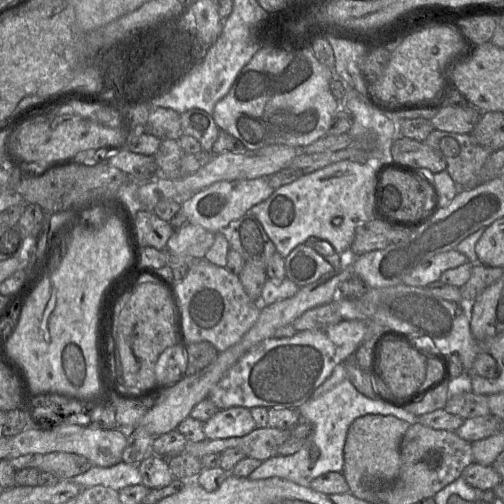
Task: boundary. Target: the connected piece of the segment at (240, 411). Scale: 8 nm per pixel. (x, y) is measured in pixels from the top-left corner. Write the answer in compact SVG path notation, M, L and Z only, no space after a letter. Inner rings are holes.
M234 406L218 410L209 420L204 422L206 439L216 440L230 437L241 437L256 429L250 410Z

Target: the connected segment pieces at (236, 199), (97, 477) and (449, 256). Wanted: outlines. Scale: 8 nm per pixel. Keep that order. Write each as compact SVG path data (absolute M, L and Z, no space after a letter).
M269 177L219 181L195 193L189 199L181 201L181 209L189 223L217 234L227 228L231 222L249 213L254 206L267 200L274 191L269 183Z
M119 462L111 467L98 467L92 466L88 471L72 477L71 479L60 479L68 480L77 485L82 489L90 488L93 486L101 485L112 488L113 490L119 491L126 486L138 485L142 483L142 477L138 470L138 465L127 464L125 462Z
M449 250L433 256L425 263L419 264L406 273L401 283L407 286L427 287L440 280L441 274L469 262L467 256L455 250Z

